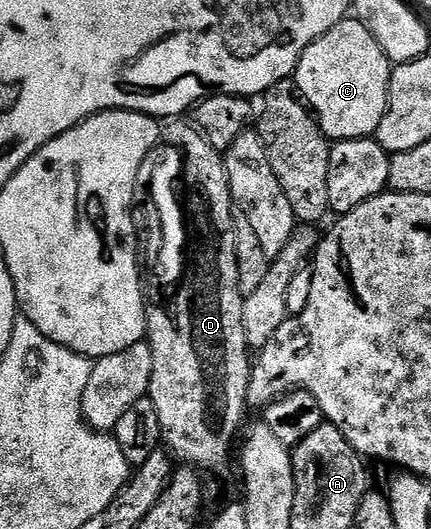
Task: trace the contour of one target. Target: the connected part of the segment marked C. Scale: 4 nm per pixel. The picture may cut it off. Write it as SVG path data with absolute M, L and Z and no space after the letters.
M348 17L333 29L326 31L320 39L313 40L304 49L303 56L295 66L293 84L295 83L296 88L294 87L294 90L301 96L313 119L319 122L320 129L331 138L331 141L365 139L378 132L387 112L387 90L391 84L392 70L391 60L383 52L381 45L377 45L369 29L365 29L365 25L358 19Z

